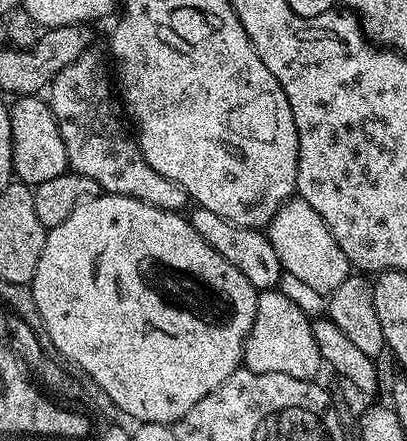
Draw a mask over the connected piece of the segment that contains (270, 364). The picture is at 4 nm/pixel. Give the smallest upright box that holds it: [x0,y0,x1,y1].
[242,290,321,380]

